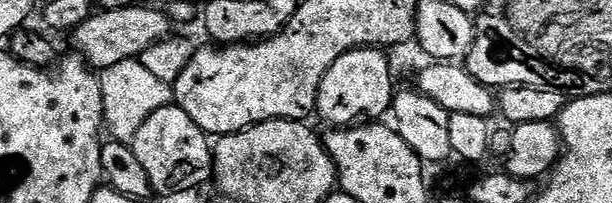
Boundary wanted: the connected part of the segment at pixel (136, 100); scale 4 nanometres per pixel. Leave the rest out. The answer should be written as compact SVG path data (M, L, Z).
M141 59L125 60L116 66L101 69L98 81L102 91L102 118L105 131L111 132L109 135L121 144L130 144L131 140L136 138L140 126L143 126L152 114L162 107L174 104L173 87L153 76L142 65Z

